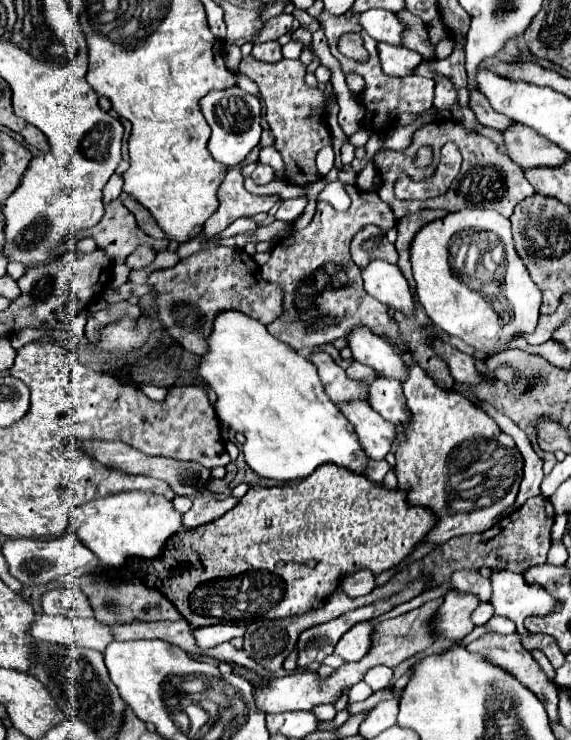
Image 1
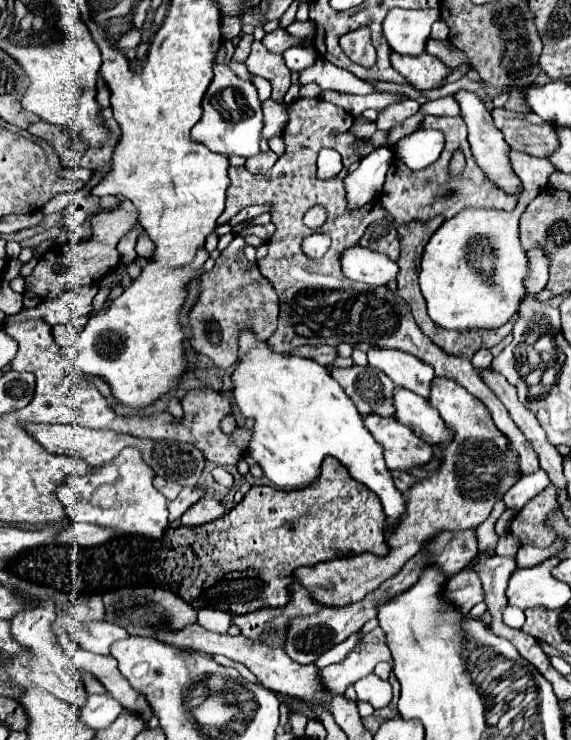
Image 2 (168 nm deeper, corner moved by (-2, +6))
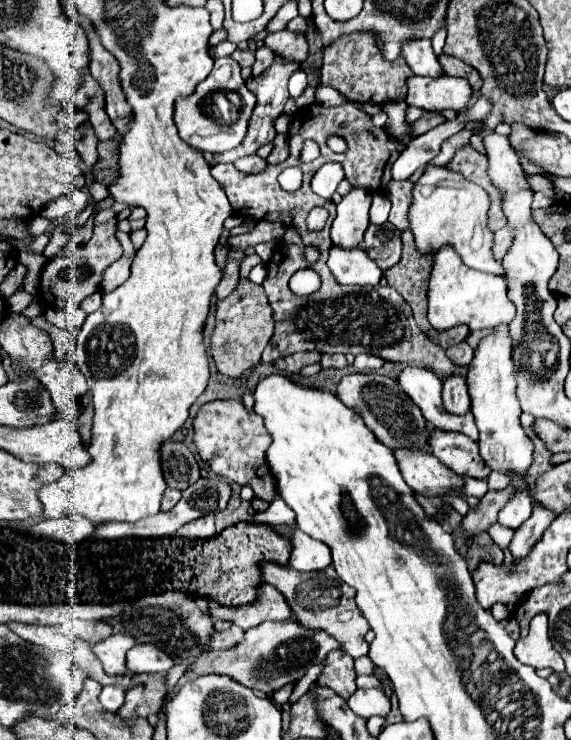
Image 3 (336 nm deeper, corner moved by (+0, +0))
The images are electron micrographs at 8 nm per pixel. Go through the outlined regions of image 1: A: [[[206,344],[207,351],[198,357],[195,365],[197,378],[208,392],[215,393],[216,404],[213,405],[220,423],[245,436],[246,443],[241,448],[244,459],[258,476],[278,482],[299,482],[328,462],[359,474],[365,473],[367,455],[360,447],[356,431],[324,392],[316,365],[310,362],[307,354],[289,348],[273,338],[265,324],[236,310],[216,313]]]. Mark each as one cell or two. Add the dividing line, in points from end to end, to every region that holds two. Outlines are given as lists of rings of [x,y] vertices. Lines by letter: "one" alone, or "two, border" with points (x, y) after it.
A: one

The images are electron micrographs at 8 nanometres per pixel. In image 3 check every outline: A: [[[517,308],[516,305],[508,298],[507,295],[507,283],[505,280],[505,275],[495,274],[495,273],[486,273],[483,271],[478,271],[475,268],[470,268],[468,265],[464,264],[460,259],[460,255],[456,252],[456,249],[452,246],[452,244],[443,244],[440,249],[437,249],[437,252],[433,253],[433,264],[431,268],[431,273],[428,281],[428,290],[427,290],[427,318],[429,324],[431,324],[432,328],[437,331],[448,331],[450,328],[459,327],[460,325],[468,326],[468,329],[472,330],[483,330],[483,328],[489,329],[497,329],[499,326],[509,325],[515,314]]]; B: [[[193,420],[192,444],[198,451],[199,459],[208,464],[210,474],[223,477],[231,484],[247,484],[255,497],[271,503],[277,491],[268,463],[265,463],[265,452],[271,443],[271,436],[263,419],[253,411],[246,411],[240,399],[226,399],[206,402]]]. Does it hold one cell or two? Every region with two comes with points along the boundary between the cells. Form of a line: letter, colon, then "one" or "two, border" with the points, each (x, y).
A: one
B: one

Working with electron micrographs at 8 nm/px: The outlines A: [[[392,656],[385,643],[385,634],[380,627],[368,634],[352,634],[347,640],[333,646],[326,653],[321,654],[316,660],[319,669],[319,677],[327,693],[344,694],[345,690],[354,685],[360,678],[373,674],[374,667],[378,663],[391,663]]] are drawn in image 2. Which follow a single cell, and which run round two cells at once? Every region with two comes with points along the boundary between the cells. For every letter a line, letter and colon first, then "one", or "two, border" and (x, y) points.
A: two, border (361, 635), (357, 644), (340, 661), (330, 663), (319, 669)

